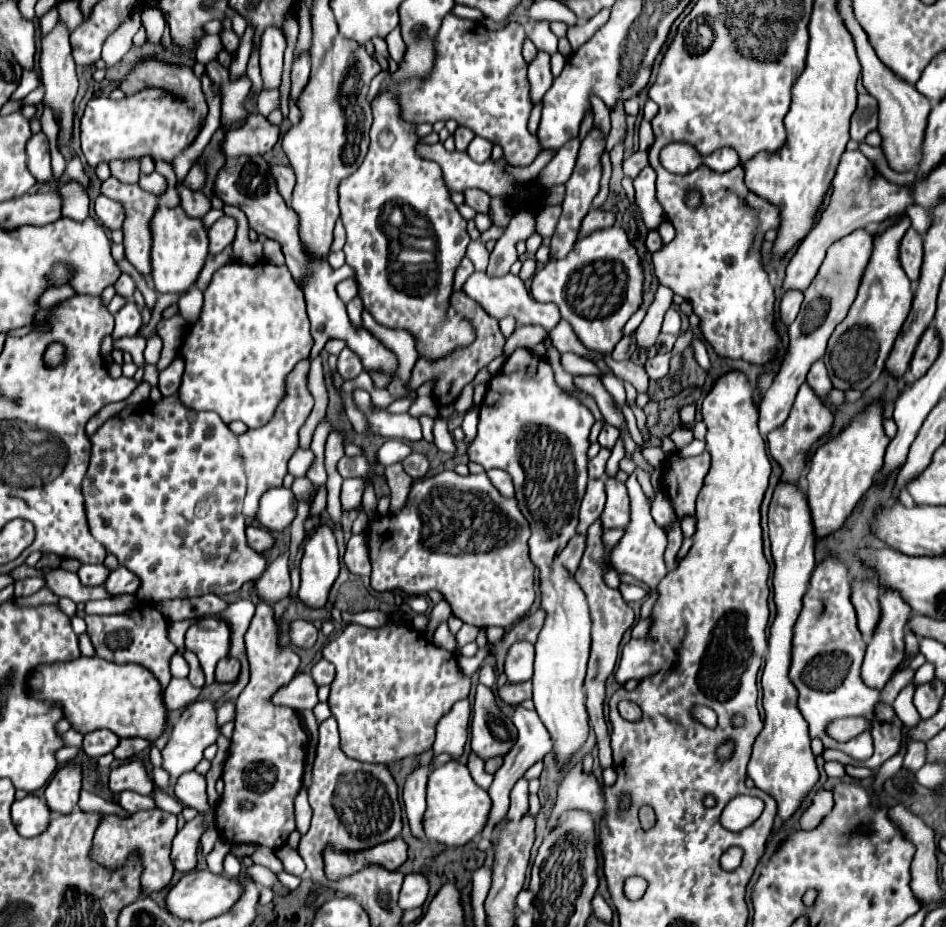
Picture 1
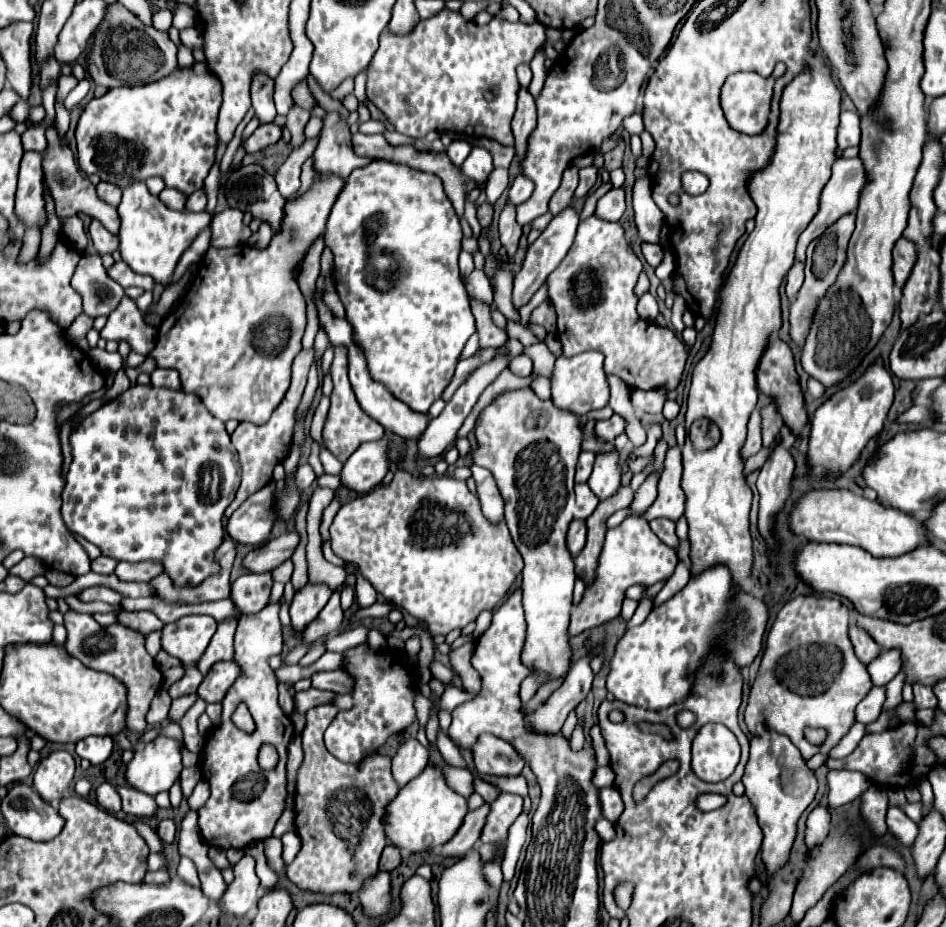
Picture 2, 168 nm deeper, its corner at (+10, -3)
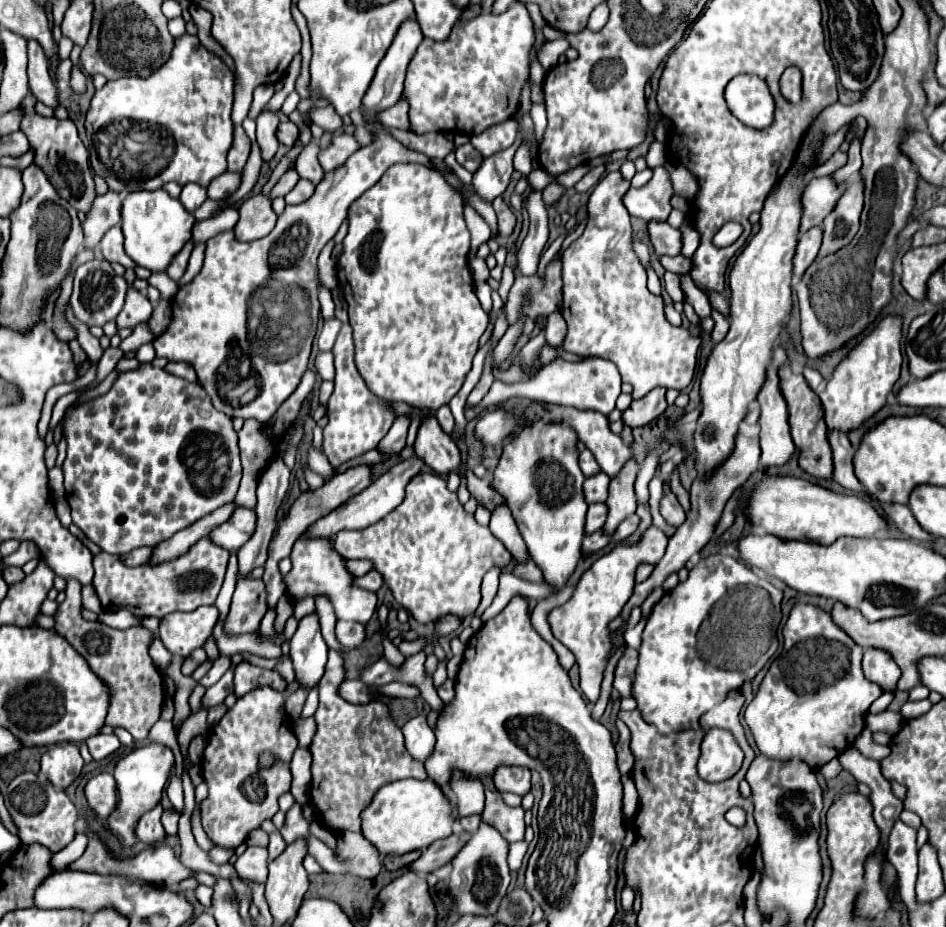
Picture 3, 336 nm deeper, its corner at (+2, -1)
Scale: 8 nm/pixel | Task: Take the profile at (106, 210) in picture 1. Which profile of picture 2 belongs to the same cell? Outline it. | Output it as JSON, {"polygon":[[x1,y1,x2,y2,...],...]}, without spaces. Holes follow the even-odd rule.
{"polygon":[[98,220,90,222,90,238,94,242,94,248,98,250,98,254,112,254,118,248,118,238,112,236]]}

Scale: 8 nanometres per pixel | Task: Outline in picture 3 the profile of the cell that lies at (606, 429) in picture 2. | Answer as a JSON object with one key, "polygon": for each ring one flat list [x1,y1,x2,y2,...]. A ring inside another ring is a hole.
{"polygon":[[658,386,656,390,652,390,652,394,640,398,640,400,634,400,630,404,630,408,624,412,624,422,632,428,636,426,642,426,642,424,648,424,652,422,654,418,658,418,664,410,666,410,666,388,664,386]]}

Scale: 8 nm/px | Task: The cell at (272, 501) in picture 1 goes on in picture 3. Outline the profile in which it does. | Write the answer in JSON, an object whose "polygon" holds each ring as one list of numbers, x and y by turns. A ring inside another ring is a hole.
{"polygon":[[240,508,230,516,228,522,216,526,216,530,212,530,212,536,208,538,220,544,224,550,236,552,252,536,254,528,256,528,256,512]]}

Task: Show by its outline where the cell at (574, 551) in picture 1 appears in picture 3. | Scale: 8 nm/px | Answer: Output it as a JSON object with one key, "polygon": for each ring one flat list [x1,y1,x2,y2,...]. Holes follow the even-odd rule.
{"polygon":[[604,502,590,504,588,516,586,516,586,534,592,534,598,528,602,528,606,522,606,516,608,516,608,506]]}

